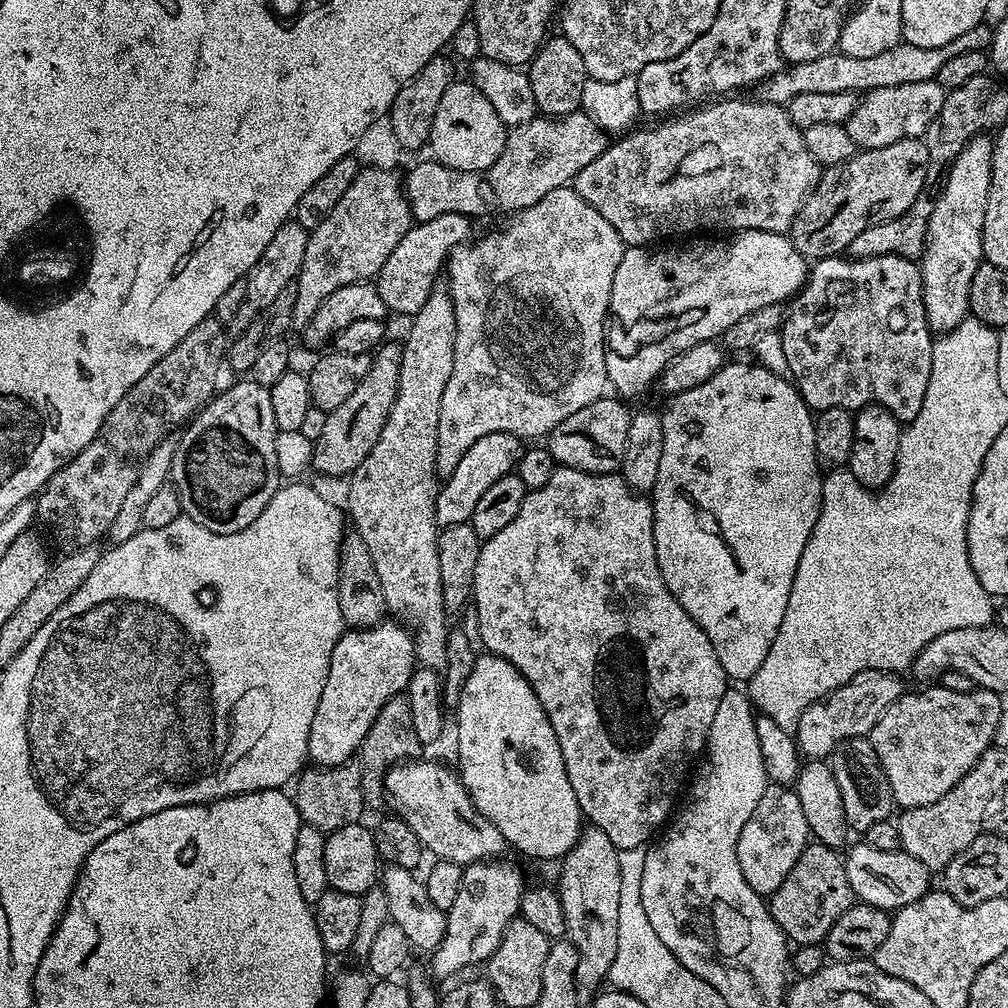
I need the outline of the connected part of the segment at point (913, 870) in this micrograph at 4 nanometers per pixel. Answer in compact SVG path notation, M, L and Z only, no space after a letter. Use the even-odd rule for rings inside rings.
M857 842L852 849L847 849L843 857L846 878L850 878L853 897L859 903L869 904L875 908L895 910L910 906L910 902L916 902L928 891L928 876L930 869L922 866L918 858L914 858L909 852L903 850L874 850L874 846L863 842Z

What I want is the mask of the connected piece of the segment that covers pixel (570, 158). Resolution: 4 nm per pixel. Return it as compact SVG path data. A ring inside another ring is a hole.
M583 110L555 118L543 114L537 115L536 119L525 124L517 124L509 131L506 146L498 162L494 162L494 166L490 166L487 170L488 188L492 191L492 196L502 211L515 214L523 208L534 206L534 202L550 194L550 190L569 187L585 166L590 166L590 162L594 162L598 154L608 149L609 143L609 133L598 127Z

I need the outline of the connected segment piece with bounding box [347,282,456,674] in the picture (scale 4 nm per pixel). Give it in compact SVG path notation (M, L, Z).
M437 282L434 285L430 298L426 298L426 306L422 306L422 310L418 310L418 314L411 317L409 324L412 325L408 328L408 337L402 340L401 374L399 375L397 398L394 399L394 410L390 410L390 418L386 418L386 426L382 426L382 434L378 438L378 442L374 442L374 450L370 450L368 457L350 473L350 479L347 481L347 483L349 482L349 513L347 512L347 515L350 517L350 520L350 515L352 515L352 520L356 523L353 524L354 531L362 538L362 542L366 542L366 546L370 549L370 558L374 558L374 570L378 570L378 578L382 582L382 594L386 594L388 612L393 617L403 621L405 625L410 626L410 632L416 644L416 659L419 667L427 668L430 672L440 674L443 673L444 667L447 666L446 650L450 624L444 621L446 613L444 611L444 603L442 602L442 574L438 571L438 542L436 541L438 527L435 514L436 493L438 489L436 451L438 450L438 414L442 410L442 390L446 390L446 382L450 382L452 371L454 370L454 338L456 337L454 302L452 301L452 293L449 292L447 283Z

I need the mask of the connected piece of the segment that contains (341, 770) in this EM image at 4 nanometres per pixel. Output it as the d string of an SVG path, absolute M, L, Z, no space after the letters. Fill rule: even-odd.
M359 763L308 766L294 781L296 809L303 823L314 826L325 834L350 826L361 819L366 809L366 797L362 790L362 768Z

